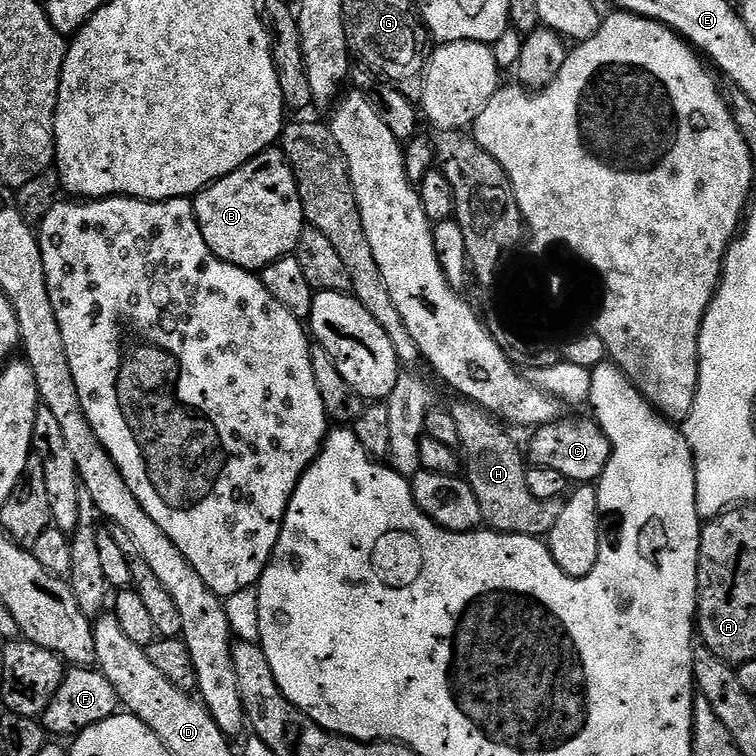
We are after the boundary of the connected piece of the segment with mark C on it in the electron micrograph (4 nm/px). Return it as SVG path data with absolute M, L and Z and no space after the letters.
M576 416L573 420L555 418L546 424L539 425L533 431L536 433L528 440L527 459L535 466L546 466L550 470L558 470L558 474L562 474L568 482L599 480L612 453L612 443L608 441L595 419L585 416Z

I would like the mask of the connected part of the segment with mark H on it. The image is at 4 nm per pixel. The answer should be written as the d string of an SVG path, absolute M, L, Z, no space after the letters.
M459 403L452 408L452 424L460 439L462 472L478 500L481 521L498 532L531 533L542 504L534 498L534 494L530 494L530 490L526 490L526 460L521 449L520 452L516 449L515 442L508 437L509 429L492 413L484 411L479 404Z

